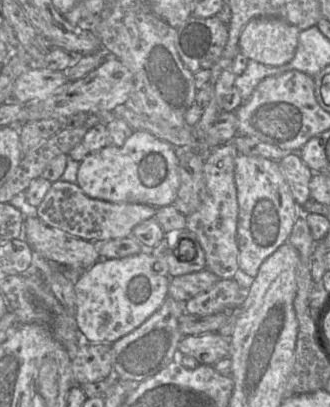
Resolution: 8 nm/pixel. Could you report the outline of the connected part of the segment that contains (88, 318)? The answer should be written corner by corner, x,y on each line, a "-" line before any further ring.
144,249
119,259
100,259
74,284
76,295
75,320
85,340
93,344
112,344
129,334
153,313
168,297
169,276
154,271
157,259

